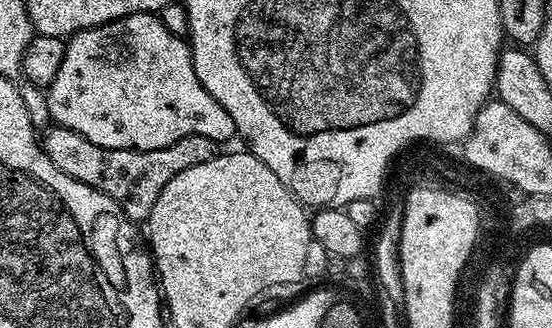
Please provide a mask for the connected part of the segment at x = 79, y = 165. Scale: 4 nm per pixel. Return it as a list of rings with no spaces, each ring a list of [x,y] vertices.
[[[57,126],[47,127],[40,143],[46,157],[57,168],[64,170],[64,174],[108,194],[108,198],[121,206],[125,216],[135,222],[150,219],[150,211],[156,198],[160,198],[160,190],[164,190],[176,174],[192,166],[200,166],[200,162],[208,162],[220,152],[215,140],[200,134],[180,138],[180,142],[172,142],[172,146],[164,146],[160,150],[132,150],[96,146],[96,142],[88,142],[88,138],[76,134],[76,130]]]

